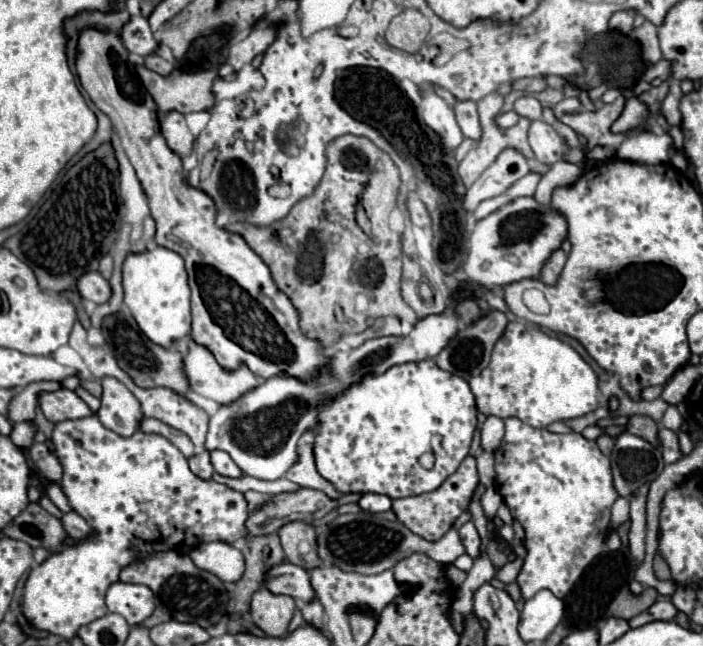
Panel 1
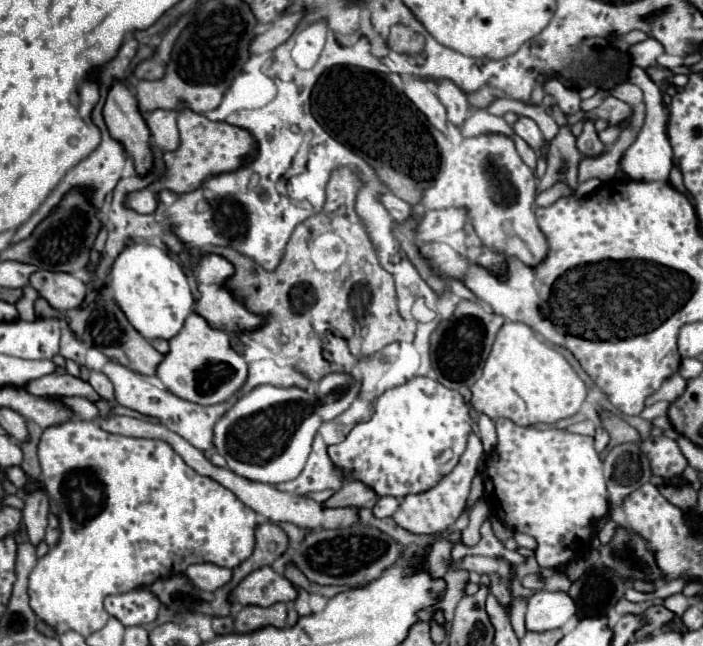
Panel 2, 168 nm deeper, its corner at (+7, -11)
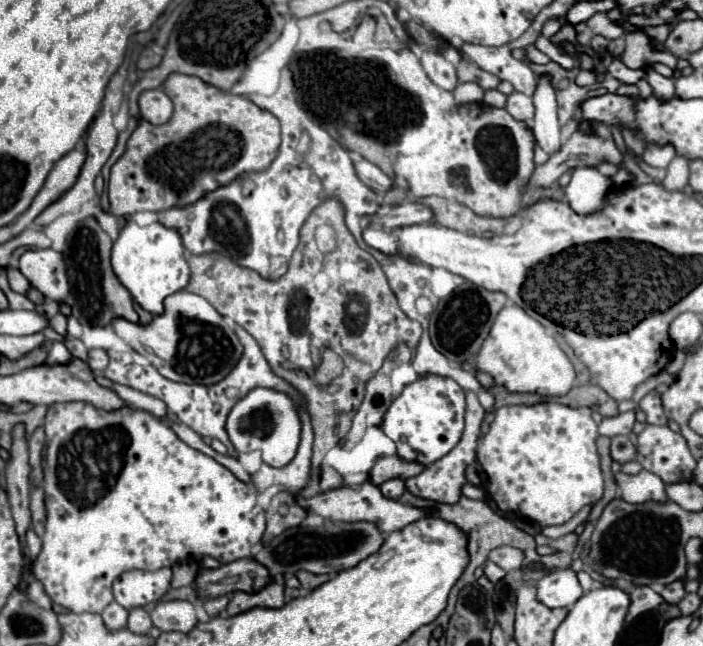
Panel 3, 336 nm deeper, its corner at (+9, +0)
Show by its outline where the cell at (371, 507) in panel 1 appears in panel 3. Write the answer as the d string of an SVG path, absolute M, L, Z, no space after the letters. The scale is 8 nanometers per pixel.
M388 480L380 486L380 492L384 492L384 496L388 498L400 498L404 492L404 480Z

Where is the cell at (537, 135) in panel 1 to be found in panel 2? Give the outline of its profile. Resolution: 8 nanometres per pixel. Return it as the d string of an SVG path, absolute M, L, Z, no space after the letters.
M520 115L518 121L512 125L512 129L514 129L528 145L532 145L534 149L540 149L540 147L542 147L542 139L544 139L544 137L542 137L538 125L536 125L530 117Z

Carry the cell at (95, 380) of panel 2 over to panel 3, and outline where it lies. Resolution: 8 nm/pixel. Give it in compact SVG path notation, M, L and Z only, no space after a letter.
M90 350L88 352L88 366L94 372L104 372L108 366L108 354L104 350Z

